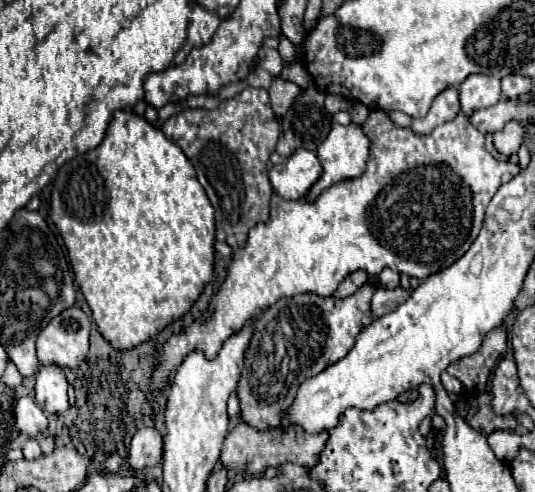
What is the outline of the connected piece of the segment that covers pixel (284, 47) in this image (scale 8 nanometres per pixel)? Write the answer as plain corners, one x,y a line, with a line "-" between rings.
279,35
279,47
277,47
277,51
281,53
281,57
283,57
283,61
285,61
287,65
295,63
295,61
293,61
293,55
295,55
295,47
293,47
293,43
291,43
287,37

